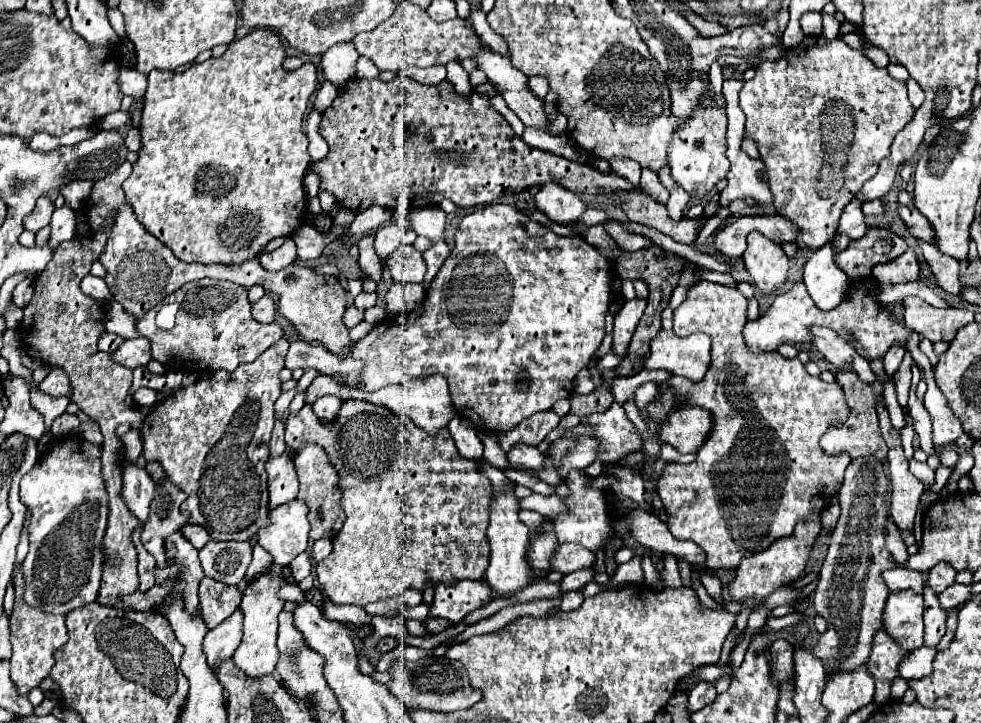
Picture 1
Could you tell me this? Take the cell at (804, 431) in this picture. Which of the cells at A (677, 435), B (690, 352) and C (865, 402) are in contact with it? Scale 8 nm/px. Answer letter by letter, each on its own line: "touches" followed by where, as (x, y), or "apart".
A: touches (710, 416)
B: touches (710, 355)
C: touches (837, 426)

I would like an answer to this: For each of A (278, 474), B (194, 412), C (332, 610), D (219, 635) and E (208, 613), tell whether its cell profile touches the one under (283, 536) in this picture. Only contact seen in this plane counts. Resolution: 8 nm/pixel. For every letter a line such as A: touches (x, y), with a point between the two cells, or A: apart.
A: touches (282, 503)
B: touches (262, 525)
C: apart
D: apart
E: apart

